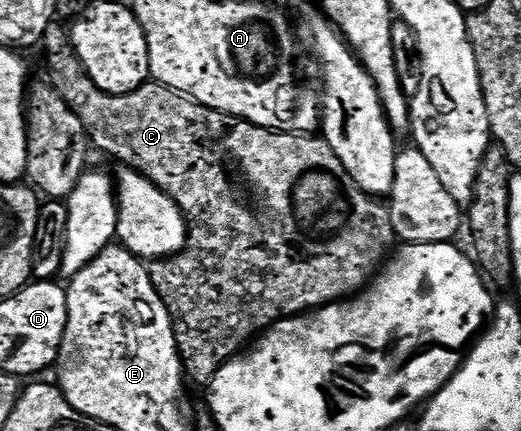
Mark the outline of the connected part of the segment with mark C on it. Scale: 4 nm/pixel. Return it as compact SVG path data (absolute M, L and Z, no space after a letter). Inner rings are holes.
M54 22L47 26L43 49L45 48L45 68L49 71L48 83L75 110L79 122L83 122L85 133L89 135L89 143L94 149L106 152L117 160L122 160L126 169L140 172L146 176L159 190L163 190L177 203L177 209L185 216L187 224L187 239L185 247L177 255L160 260L154 260L148 265L149 277L159 294L163 298L163 306L173 319L175 342L181 355L181 364L185 367L186 377L201 386L208 385L213 376L228 360L238 355L256 337L272 324L278 324L288 316L308 314L326 304L335 304L362 291L374 279L375 273L386 263L391 249L395 244L389 209L380 199L371 198L358 184L353 181L351 174L339 162L335 150L320 135L302 134L300 132L275 132L272 128L260 128L238 116L232 116L219 110L211 110L203 106L198 100L192 100L182 92L168 88L156 82L146 82L127 94L111 94L99 90L95 82L87 74L83 62L77 57L73 49L71 32L64 23Z

